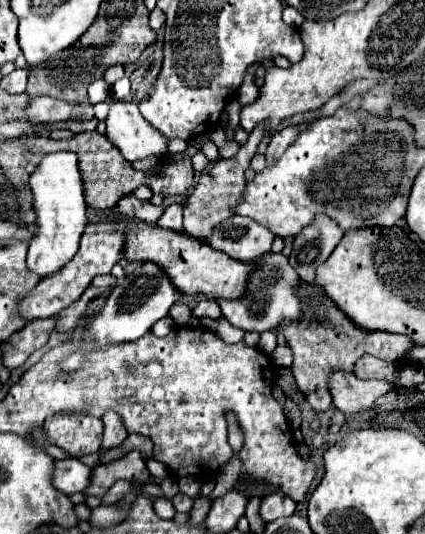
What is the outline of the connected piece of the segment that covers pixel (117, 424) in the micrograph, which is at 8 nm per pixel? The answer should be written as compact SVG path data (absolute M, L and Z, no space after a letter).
M105 412L103 414L103 424L105 424L105 434L103 434L101 448L119 446L127 438L127 430L123 426L123 420L115 412Z

